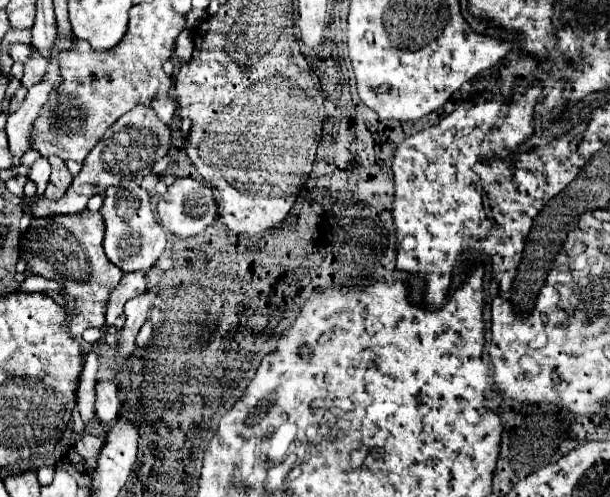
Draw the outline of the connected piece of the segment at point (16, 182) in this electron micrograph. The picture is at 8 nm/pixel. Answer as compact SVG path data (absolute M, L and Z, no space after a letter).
M14 175L14 177L10 177L10 179L6 181L6 189L8 189L10 193L22 197L22 195L24 195L24 185L26 185L26 181L28 181L26 175Z

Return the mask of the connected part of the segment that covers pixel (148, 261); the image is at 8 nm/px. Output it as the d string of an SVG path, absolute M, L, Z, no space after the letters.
M124 181L116 187L108 187L108 191L104 193L104 205L100 213L106 221L106 235L104 235L106 257L114 265L118 265L124 273L132 271L146 273L160 259L168 241L166 231L152 215L148 193L134 181Z

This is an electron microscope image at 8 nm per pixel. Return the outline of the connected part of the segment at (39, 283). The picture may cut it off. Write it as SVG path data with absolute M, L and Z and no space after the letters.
M30 275L30 277L26 277L26 281L22 281L22 283L18 285L18 291L26 291L26 293L46 291L46 289L52 289L52 291L60 291L60 293L64 293L64 287L60 287L58 283L52 283L50 279L40 279L38 275Z

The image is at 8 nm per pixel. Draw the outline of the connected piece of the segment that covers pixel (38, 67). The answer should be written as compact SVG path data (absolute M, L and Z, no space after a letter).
M36 51L36 53L32 53L30 61L28 61L24 67L26 67L26 69L24 69L22 85L24 85L26 89L30 89L32 85L36 85L36 83L44 77L44 71L46 71L46 67L48 67L48 61Z

